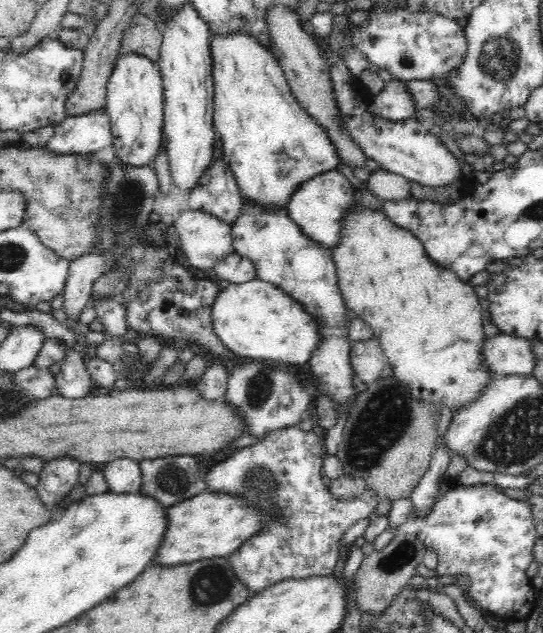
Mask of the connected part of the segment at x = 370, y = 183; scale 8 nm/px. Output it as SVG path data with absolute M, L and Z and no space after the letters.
M379 167L370 170L368 177L366 182L368 191L371 191L381 202L386 200L397 202L398 200L412 198L411 182L402 175L387 172Z

